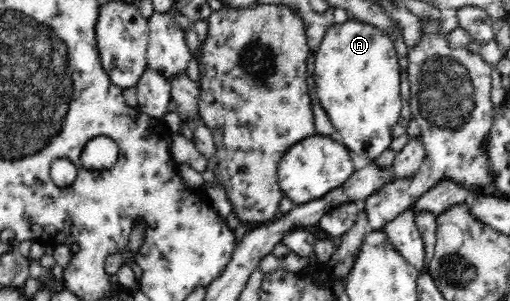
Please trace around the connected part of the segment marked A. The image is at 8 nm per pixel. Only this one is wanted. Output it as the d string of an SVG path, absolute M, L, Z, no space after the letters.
M353 19L329 27L315 56L316 94L336 128L334 140L360 157L375 160L390 149L393 128L403 108L401 66L392 38L377 27Z

